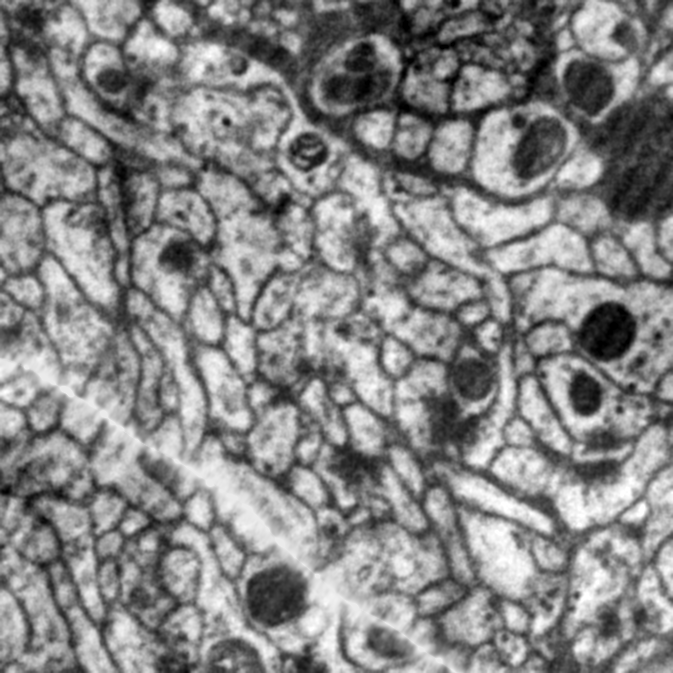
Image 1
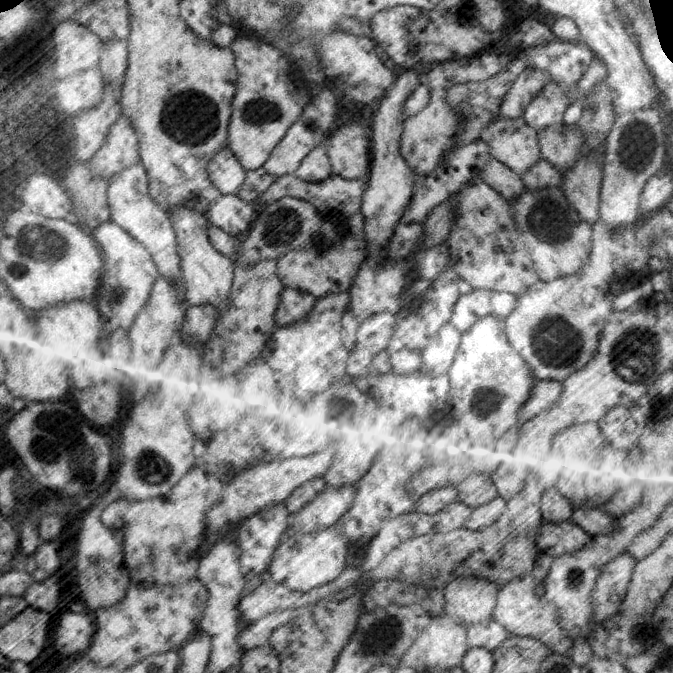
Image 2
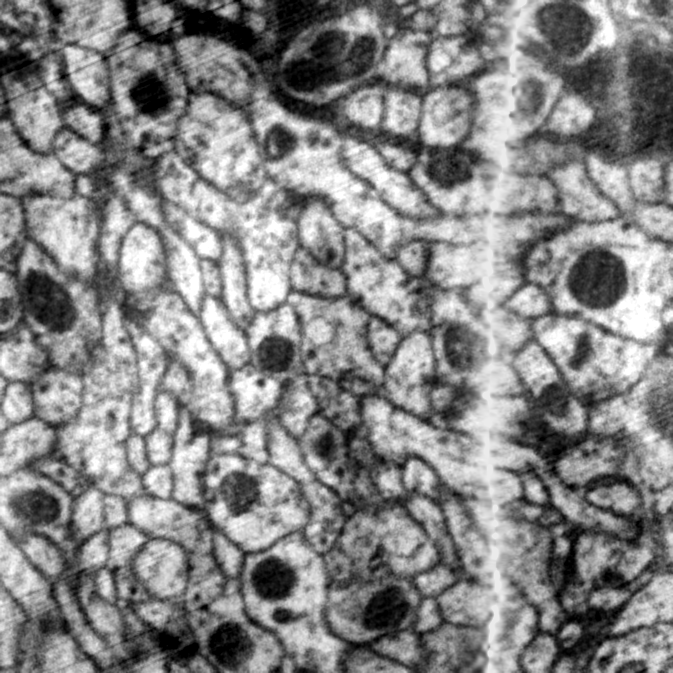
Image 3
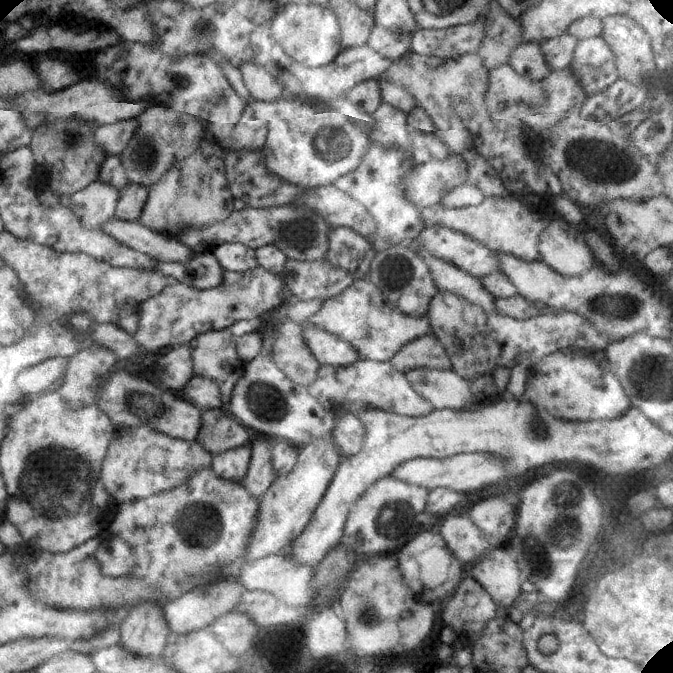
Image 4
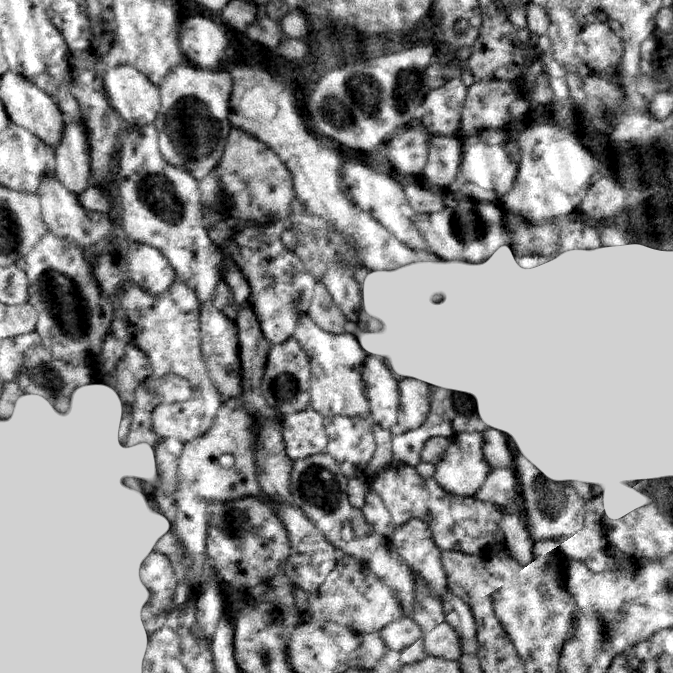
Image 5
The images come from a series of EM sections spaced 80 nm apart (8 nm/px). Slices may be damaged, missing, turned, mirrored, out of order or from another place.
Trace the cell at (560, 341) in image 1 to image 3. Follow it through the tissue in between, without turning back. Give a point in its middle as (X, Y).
(533, 302)

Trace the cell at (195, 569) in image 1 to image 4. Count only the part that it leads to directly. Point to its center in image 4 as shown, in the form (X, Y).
(306, 33)

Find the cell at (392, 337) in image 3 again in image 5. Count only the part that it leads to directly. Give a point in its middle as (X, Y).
(383, 388)

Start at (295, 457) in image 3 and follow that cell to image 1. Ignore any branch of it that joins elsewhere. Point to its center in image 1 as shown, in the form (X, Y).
(302, 481)

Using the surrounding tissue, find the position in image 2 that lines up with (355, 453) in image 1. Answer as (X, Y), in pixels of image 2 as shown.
(396, 303)

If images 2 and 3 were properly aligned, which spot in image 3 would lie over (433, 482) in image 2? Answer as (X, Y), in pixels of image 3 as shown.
(185, 404)

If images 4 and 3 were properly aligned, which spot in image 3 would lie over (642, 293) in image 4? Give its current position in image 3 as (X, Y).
(107, 171)

